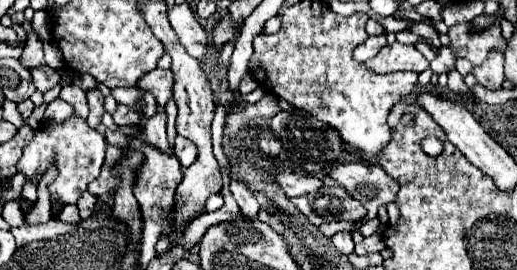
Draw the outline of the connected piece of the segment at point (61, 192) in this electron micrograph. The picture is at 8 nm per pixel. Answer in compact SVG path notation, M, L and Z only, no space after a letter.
M72 115L60 125L44 125L44 123L40 123L34 129L32 141L24 147L22 157L16 163L16 169L18 169L18 173L22 173L26 177L26 183L34 183L34 185L38 185L42 181L44 173L50 167L58 169L56 179L48 185L50 207L52 207L50 213L54 217L54 215L60 213L62 207L66 207L70 203L76 203L80 199L80 195L86 191L88 183L94 181L100 175L104 155L106 155L106 139L104 139L104 135L100 135L96 129L88 127L88 123L82 117Z

